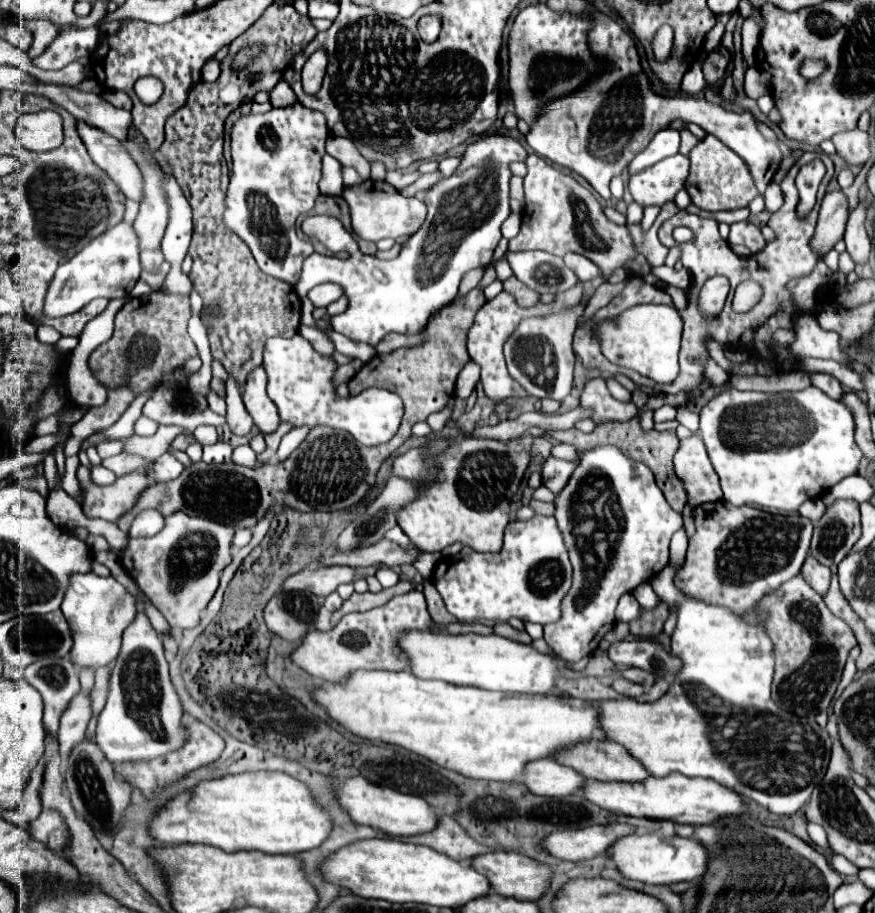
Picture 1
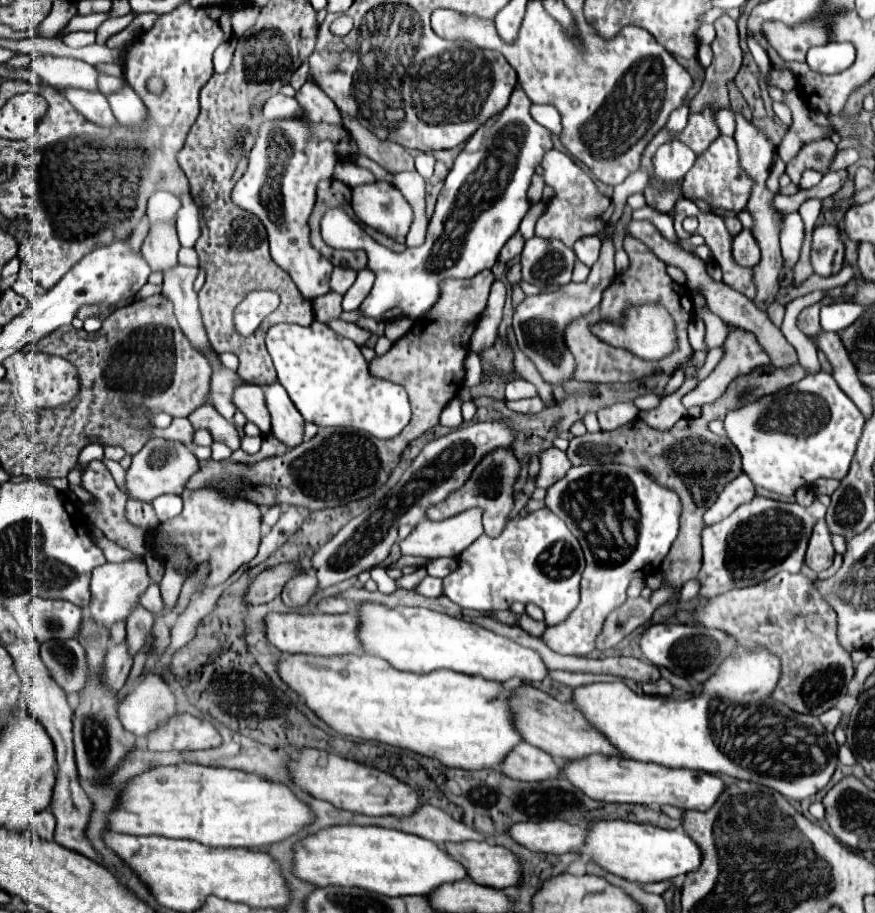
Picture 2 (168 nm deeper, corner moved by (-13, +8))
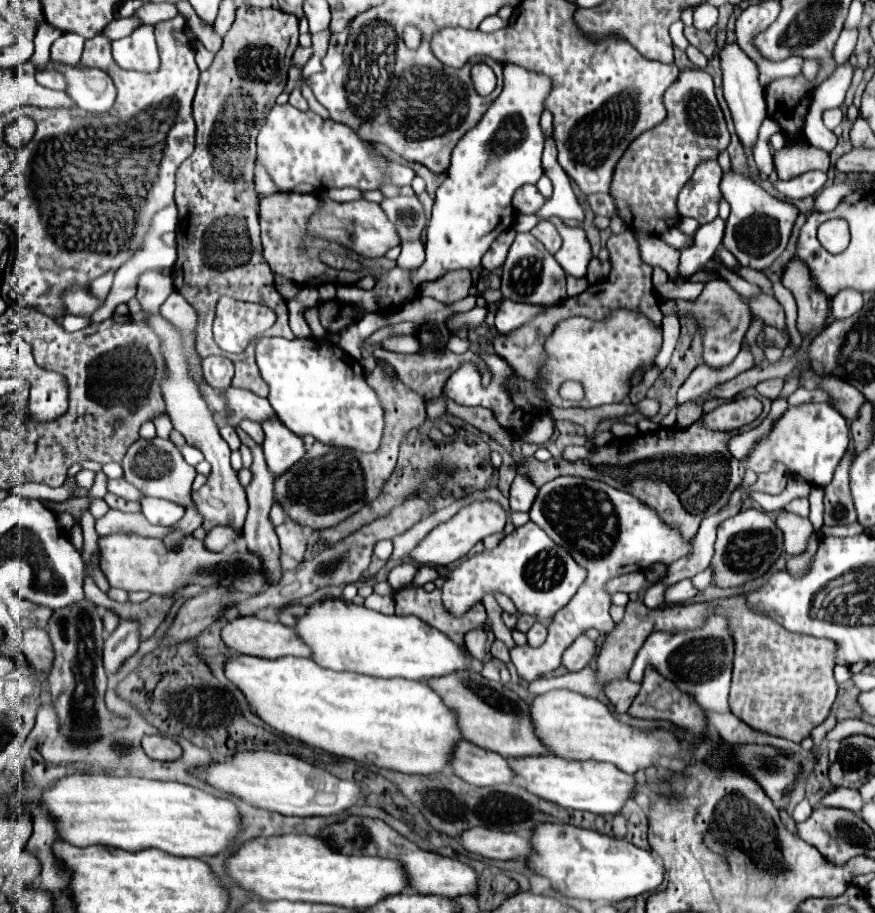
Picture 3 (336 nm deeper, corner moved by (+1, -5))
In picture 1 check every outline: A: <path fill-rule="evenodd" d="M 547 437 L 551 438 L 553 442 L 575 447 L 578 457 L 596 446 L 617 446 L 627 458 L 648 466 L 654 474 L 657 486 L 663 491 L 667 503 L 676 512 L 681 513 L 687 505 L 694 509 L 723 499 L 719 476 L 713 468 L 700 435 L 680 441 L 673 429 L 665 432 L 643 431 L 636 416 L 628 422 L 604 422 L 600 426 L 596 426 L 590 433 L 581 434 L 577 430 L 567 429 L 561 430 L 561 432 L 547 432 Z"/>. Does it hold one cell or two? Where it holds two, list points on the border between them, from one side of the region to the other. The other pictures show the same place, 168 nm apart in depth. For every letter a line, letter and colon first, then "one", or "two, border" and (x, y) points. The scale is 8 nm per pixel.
A: two, border (680, 441), (673, 456), (673, 465), (676, 475), (683, 483), (688, 504)

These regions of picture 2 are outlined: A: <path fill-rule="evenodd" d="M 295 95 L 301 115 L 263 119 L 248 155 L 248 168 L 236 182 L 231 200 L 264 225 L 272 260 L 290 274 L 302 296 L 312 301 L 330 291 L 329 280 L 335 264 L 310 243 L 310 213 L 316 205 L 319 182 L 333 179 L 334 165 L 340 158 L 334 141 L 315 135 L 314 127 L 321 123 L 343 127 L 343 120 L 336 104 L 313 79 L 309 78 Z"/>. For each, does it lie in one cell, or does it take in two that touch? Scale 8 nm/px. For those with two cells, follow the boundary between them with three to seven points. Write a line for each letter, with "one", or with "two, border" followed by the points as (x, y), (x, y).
A: one

